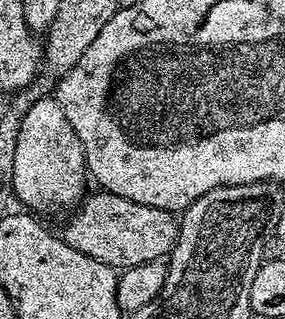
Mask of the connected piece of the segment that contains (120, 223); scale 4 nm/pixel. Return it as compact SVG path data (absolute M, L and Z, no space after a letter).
M103 189L97 192L97 195L89 194L64 223L62 237L78 253L86 253L86 257L117 269L171 256L180 236L180 224L173 212L154 209L154 205L138 205L138 201L126 201L126 197L111 195Z

